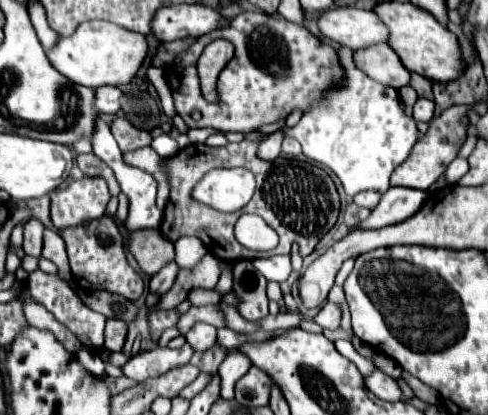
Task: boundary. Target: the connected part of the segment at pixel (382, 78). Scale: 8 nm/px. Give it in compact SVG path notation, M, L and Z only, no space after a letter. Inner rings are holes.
M377 44L365 50L355 50L355 62L367 76L397 90L407 86L411 80L411 72L403 68L403 62L389 44Z

